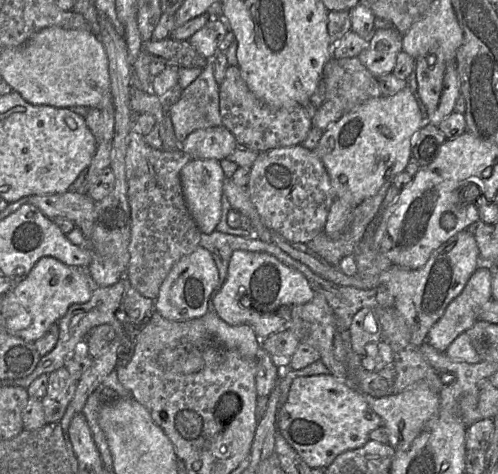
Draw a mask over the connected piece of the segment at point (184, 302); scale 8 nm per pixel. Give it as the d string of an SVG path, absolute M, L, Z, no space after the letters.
M200 245L181 257L171 268L160 286L154 302L154 311L171 321L200 318L208 311L208 301L218 281L218 269L211 253Z

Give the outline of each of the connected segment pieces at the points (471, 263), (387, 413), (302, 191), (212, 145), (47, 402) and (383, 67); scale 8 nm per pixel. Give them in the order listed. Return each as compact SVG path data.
M463 230L432 252L427 262L418 269L407 269L391 266L388 270L370 278L357 275L346 276L337 267L326 268L324 279L340 286L354 286L371 289L379 285L385 286L394 298L394 308L404 319L409 331L410 341L414 345L426 342L432 326L443 315L450 302L464 289L470 277L481 266L479 248L474 234Z
M418 382L401 393L382 398L374 398L368 394L364 396L371 409L382 419L382 426L388 433L388 445L395 451L407 451L413 440L438 416L439 412L438 394L425 382Z
M300 144L259 152L250 167L247 190L266 227L290 242L304 244L323 231L335 199L322 161L314 151Z
M223 125L190 133L181 143L181 150L192 159L226 159L238 146L233 134Z
M63 366L49 374L48 391L42 400L47 424L60 422L71 402L78 381Z
M395 27L378 29L374 32L369 41L369 48L362 51L357 58L375 78L392 73L395 67L396 58L402 51L402 39L403 35L400 34Z

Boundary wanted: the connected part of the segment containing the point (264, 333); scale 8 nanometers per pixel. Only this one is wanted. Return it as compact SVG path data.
M235 250L230 257L228 272L225 282L214 299L214 311L217 315L230 325L250 326L260 340L270 335L286 330L287 321L280 315L280 309L293 309L296 306L304 305L314 296L305 276L279 261L275 256L264 252L249 252Z

